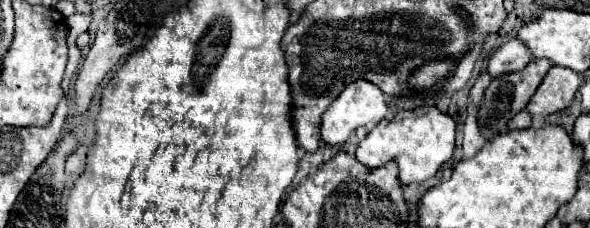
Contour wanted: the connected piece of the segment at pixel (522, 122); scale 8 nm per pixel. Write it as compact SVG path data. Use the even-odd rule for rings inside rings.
M523 110L517 114L517 118L509 122L509 128L529 128L531 124L533 124L533 116L529 116L529 112Z

